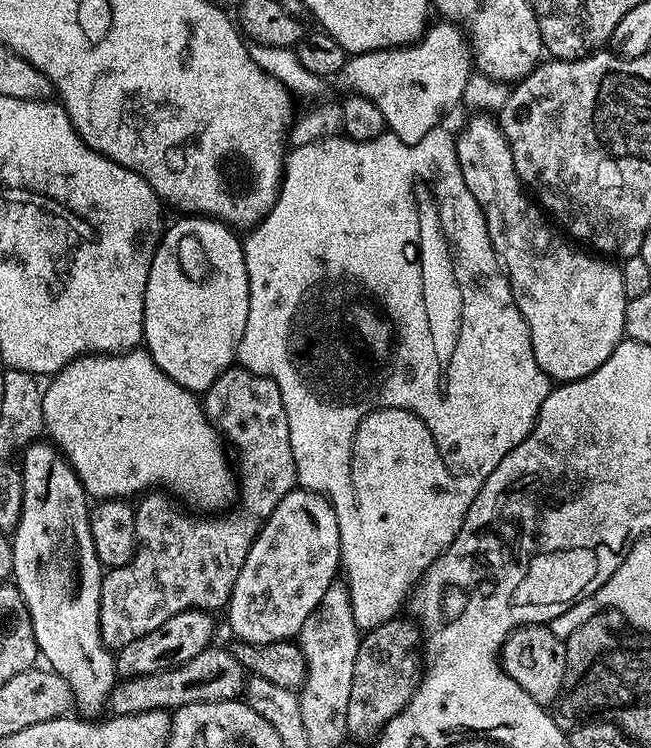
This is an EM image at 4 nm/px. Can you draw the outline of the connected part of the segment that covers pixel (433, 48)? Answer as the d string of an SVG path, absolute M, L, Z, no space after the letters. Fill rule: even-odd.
M456 22L440 23L444 24L433 23L419 40L403 48L383 48L349 55L338 77L339 83L348 87L349 93L373 100L378 110L382 110L387 127L407 144L417 144L426 138L426 134L430 134L430 130L441 127L443 120L440 119L444 112L461 103L466 82L474 71L474 53L463 27Z

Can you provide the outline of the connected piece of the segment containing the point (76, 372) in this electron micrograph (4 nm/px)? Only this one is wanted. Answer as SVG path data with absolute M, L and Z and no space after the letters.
M129 350L111 354L82 354L77 360L71 360L64 369L51 377L49 390L47 390L42 401L42 414L44 415L43 431L46 433L47 439L56 445L64 459L71 464L89 497L99 498L100 500L132 498L135 492L144 494L159 486L171 493L173 497L179 498L185 505L191 506L204 514L219 513L221 510L227 509L237 499L238 492L235 488L234 468L230 463L229 453L228 456L224 453L224 448L226 449L225 441L217 432L216 427L210 423L208 415L204 413L201 397L195 392L178 386L178 382L174 382L174 378L164 374L154 362L154 358L150 358L147 350Z

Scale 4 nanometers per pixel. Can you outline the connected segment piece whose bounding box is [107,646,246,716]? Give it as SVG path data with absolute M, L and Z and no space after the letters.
M209 646L202 650L202 654L190 658L190 662L182 662L165 672L155 672L145 676L130 676L121 679L116 688L108 695L107 711L112 716L129 716L150 710L175 710L187 704L205 704L206 702L222 702L223 700L237 699L243 693L246 683L246 669L240 665L235 651Z

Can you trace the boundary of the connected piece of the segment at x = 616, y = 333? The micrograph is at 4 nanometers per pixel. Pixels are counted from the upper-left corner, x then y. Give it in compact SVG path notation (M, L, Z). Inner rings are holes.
M492 114L469 116L468 125L456 136L456 153L462 178L466 178L470 194L474 194L480 204L490 242L500 257L504 271L508 273L514 302L522 318L526 318L534 358L553 382L586 378L586 374L594 374L594 370L598 370L598 366L602 366L602 362L606 362L620 341L625 339L624 323L629 299L622 286L620 264L577 246L563 231L557 230L518 178L518 170L514 170L514 154L510 154L510 146L499 119Z

